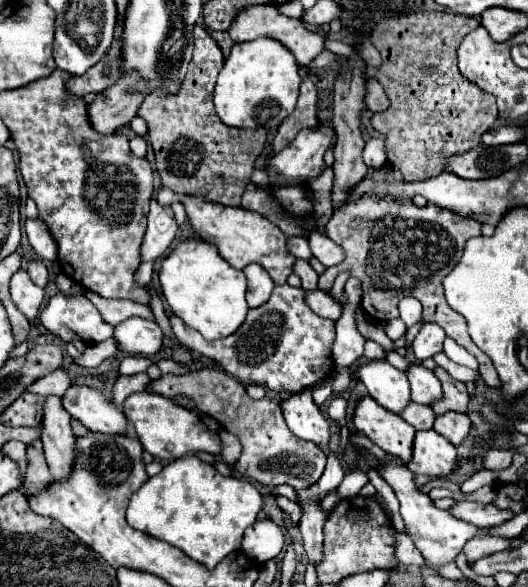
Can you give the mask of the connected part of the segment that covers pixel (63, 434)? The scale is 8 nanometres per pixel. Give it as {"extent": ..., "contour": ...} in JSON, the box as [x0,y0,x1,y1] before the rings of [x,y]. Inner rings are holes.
{"extent":[42,395,76,481],"contour":[[[48,395],[44,403],[42,417],[42,443],[46,463],[56,481],[68,479],[70,467],[74,467],[76,459],[76,437],[70,427],[70,415],[62,407],[60,397]]]}

